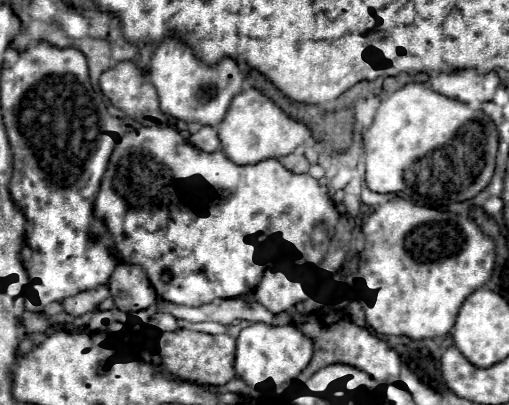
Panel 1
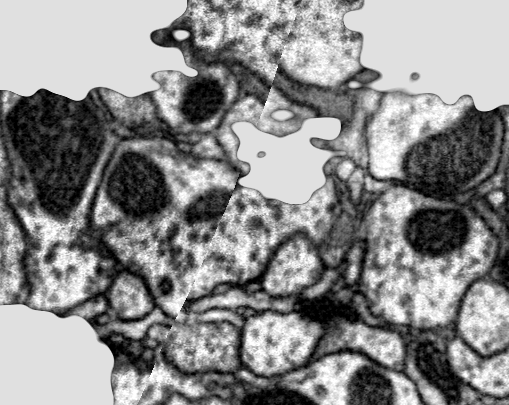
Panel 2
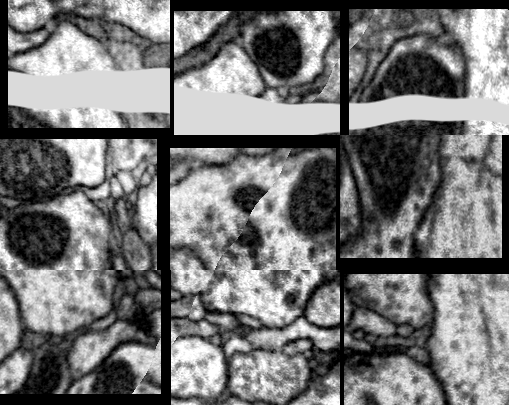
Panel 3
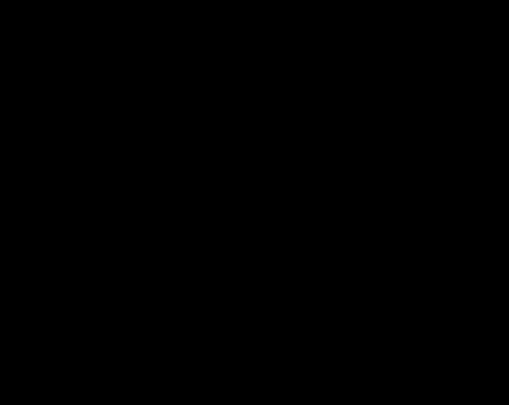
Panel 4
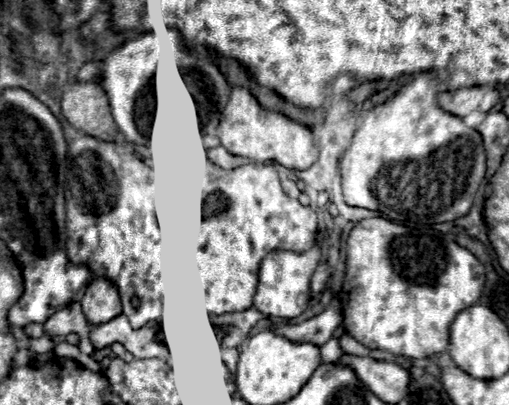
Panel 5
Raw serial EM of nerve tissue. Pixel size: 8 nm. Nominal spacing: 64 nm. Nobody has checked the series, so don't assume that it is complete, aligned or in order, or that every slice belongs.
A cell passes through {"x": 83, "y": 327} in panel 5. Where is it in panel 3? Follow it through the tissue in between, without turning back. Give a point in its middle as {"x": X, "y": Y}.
{"x": 361, "y": 319}

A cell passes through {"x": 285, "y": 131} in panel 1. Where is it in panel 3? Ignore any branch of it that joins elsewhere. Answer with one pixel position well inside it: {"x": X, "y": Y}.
{"x": 225, "y": 86}

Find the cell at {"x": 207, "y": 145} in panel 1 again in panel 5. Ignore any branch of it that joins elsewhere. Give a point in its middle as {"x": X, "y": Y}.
{"x": 220, "y": 156}

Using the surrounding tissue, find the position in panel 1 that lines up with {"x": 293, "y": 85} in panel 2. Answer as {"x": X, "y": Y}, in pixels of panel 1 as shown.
{"x": 289, "y": 96}

